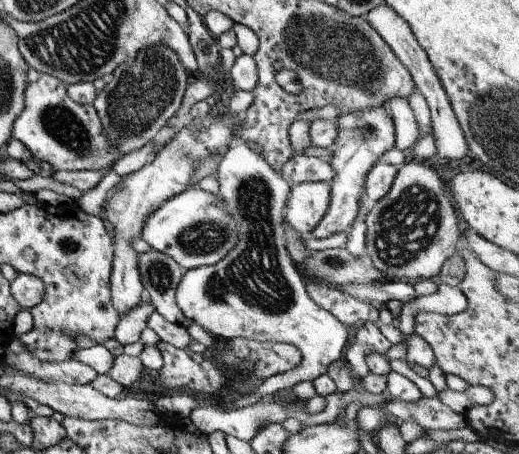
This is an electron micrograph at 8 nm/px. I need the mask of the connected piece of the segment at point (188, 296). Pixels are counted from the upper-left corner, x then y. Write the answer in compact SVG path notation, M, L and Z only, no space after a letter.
M242 141L232 142L220 158L214 176L218 181L219 194L225 203L225 208L236 222L237 242L220 261L209 266L186 270L181 275L175 289L176 305L190 323L200 325L208 335L218 341L244 338L257 342L284 342L285 344L292 344L302 354L299 367L290 372L263 379L252 394L246 394L242 399L236 399L232 402L231 406L227 408L222 406L221 408L224 411L228 409L230 411L250 405L260 399L270 398L279 389L291 388L301 381L312 382L315 377L322 375L322 373L327 373L334 382L334 393L348 391L352 385L350 375L343 367L345 361L342 354L347 346L346 338L349 337L349 331L356 331L361 322L356 322L352 328L347 328L308 297L304 279L284 247L283 210L291 188L290 182L282 175L279 176L264 159L250 151L250 148L246 147Z

